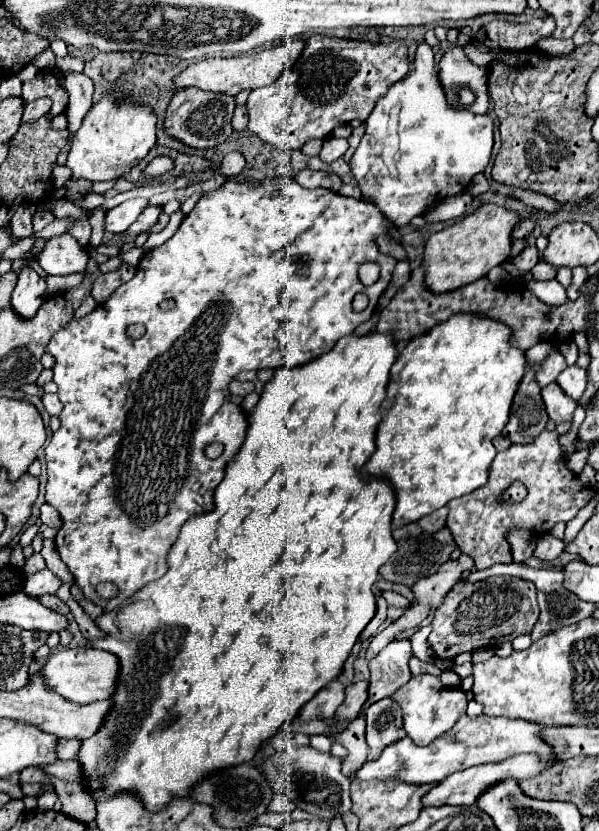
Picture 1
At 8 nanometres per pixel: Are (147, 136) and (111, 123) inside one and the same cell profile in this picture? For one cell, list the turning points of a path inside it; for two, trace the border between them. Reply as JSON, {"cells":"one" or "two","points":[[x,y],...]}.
{"cells":"one","points":[[130,130]]}

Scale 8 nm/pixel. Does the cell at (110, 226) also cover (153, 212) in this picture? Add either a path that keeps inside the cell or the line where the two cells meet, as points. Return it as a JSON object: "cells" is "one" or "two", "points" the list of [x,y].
{"cells":"two","points":[[124,234],[125,230],[137,220],[141,212],[148,205]]}

